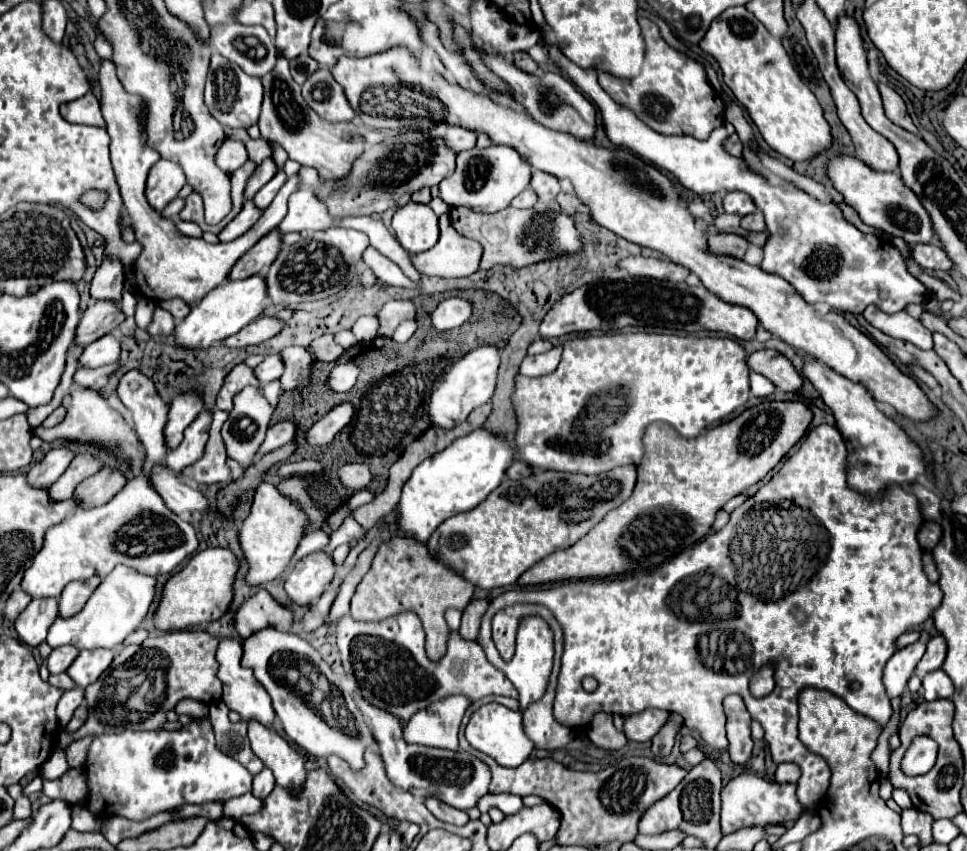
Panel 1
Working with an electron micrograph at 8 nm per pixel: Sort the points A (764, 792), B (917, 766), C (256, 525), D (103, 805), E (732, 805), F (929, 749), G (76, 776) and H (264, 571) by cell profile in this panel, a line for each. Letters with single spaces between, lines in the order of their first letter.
A E
B F
C H
D
G

